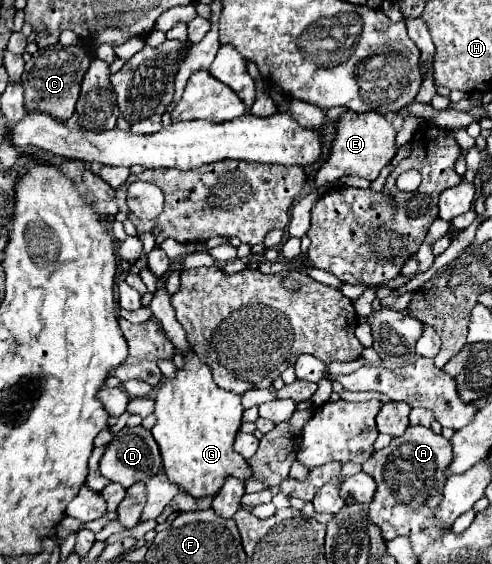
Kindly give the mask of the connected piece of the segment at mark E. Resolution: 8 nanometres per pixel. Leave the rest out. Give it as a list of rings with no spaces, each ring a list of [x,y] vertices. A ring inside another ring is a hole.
[[[345,112],[335,122],[335,138],[331,144],[331,152],[315,176],[315,186],[317,188],[325,186],[343,176],[363,176],[373,182],[393,156],[395,156],[395,130],[381,114]]]

